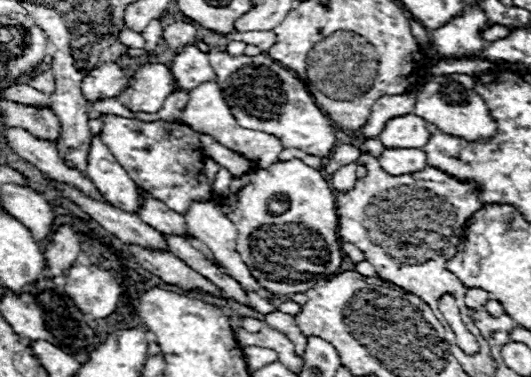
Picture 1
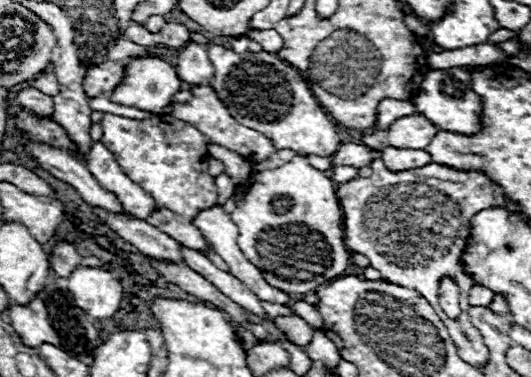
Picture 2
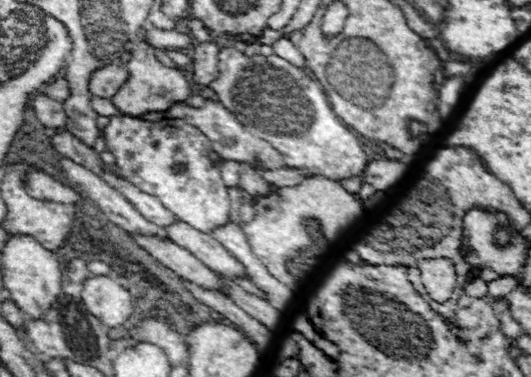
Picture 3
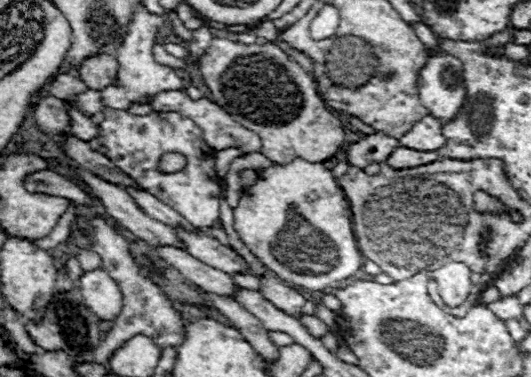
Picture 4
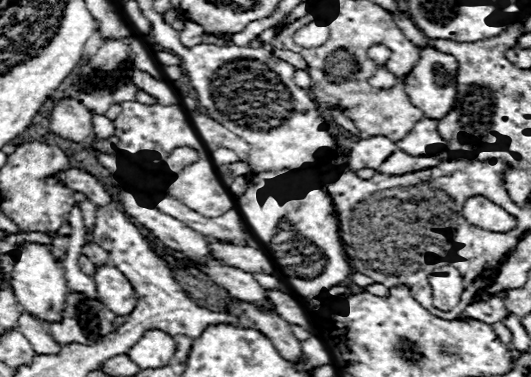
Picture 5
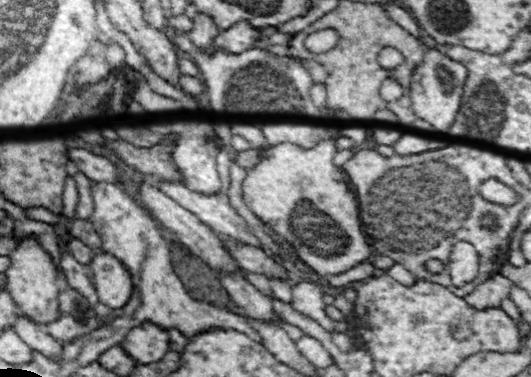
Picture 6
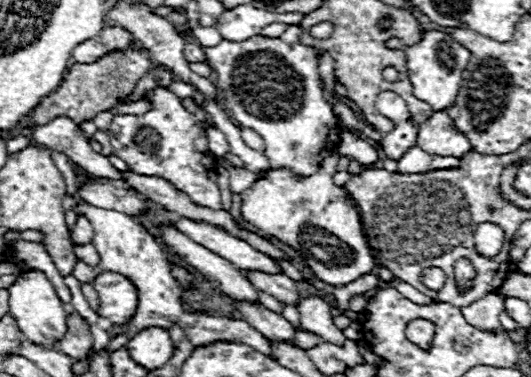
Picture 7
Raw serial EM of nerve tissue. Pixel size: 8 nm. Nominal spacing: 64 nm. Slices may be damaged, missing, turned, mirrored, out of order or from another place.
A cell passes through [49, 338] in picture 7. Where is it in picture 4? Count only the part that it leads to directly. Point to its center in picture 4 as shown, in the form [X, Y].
[28, 277]

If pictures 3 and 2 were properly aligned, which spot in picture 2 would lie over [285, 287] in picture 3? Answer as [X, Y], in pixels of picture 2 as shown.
[261, 268]

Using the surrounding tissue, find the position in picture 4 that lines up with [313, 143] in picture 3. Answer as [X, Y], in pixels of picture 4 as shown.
[295, 129]

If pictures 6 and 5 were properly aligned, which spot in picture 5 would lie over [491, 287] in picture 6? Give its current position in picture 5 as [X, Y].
[479, 308]

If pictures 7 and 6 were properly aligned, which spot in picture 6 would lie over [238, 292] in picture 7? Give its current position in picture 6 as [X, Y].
[239, 279]

